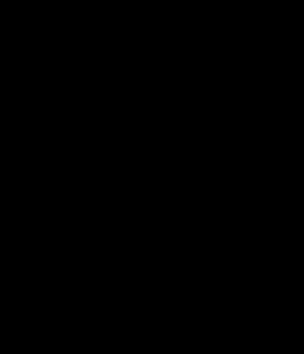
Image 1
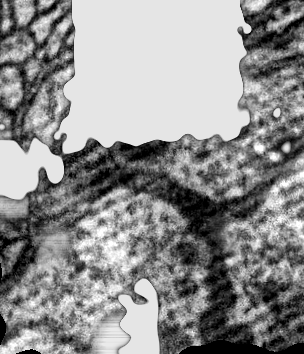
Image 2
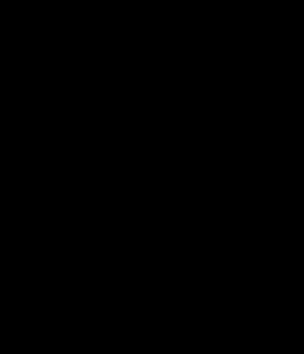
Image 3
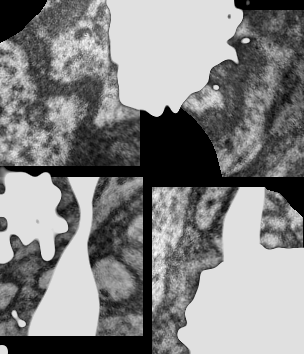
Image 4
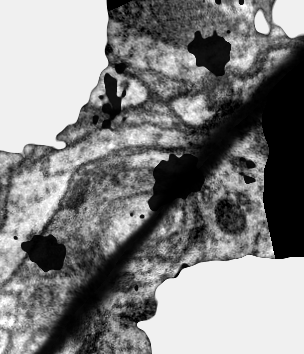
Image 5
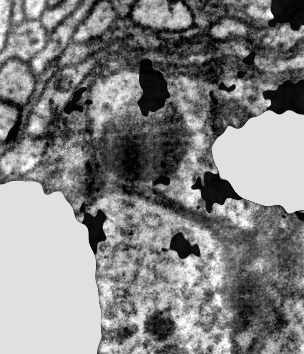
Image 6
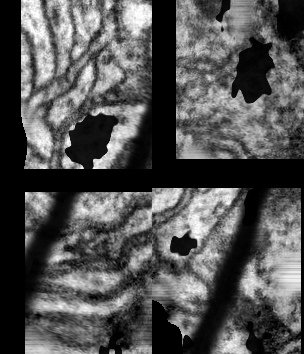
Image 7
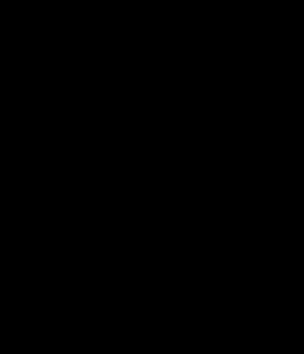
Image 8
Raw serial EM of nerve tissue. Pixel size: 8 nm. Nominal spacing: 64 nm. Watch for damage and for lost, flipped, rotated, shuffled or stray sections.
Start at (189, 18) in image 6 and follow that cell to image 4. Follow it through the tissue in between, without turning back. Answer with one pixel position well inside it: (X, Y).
(110, 279)

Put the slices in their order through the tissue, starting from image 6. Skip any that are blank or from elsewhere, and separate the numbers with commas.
6, 2, 4, 7, 5

